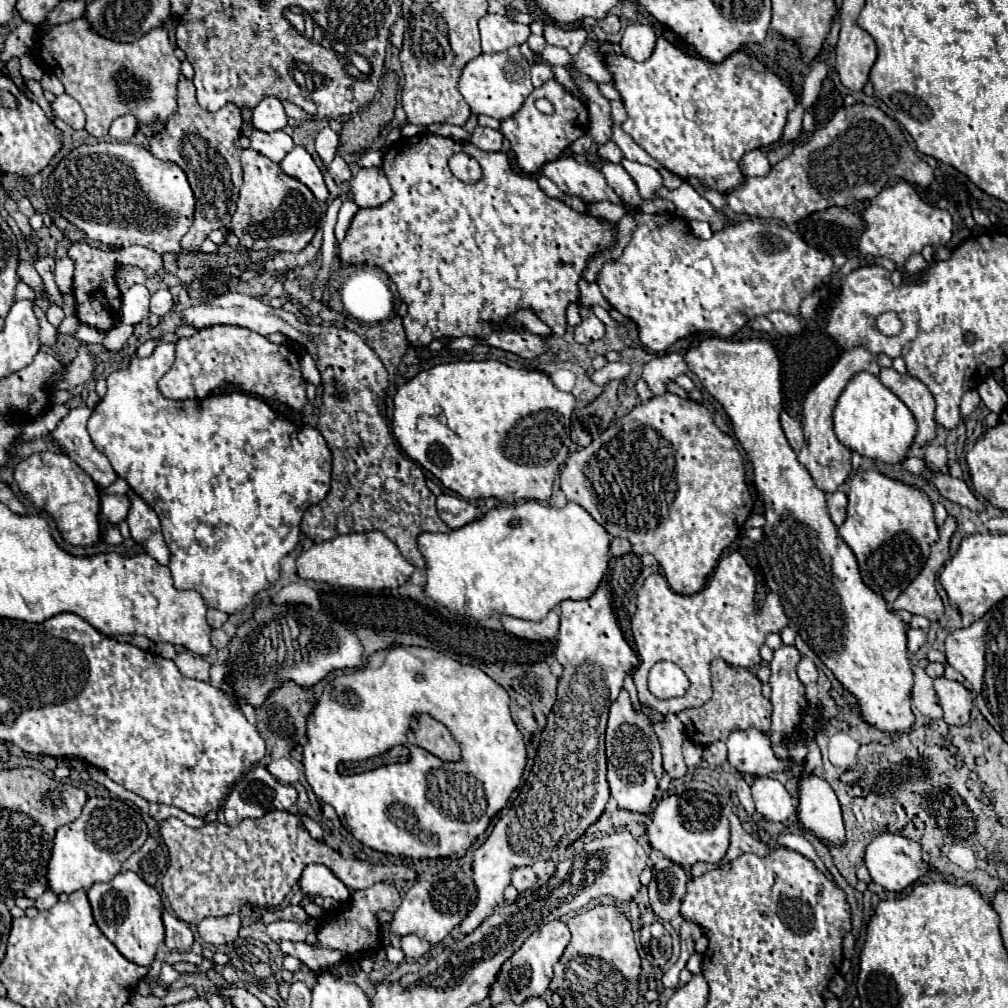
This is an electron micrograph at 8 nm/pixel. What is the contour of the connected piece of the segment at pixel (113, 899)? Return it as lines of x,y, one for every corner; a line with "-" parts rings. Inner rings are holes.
118,873
112,881
108,883
96,883
92,885
88,891
88,901
94,913
94,921
100,927
100,931
116,945
116,949
130,961
138,963
138,965
150,965
154,961
154,955
158,951
158,945
164,941
164,925
162,925
162,897
160,893
146,885
142,881
142,877
138,877
136,873

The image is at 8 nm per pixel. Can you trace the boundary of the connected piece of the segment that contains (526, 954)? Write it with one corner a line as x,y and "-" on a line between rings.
550,921
542,925
536,933
532,933
524,945
502,965
496,983
490,991
490,1005
500,1005
504,1001
522,1003
528,997
540,997
544,991
548,991
548,983
552,979
552,967
562,957
566,945
570,943
570,929
562,921

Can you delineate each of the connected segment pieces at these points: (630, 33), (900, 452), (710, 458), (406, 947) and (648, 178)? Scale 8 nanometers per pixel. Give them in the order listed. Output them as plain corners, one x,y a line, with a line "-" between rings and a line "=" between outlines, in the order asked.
632,23
626,27
620,47
622,53
634,61
646,61
656,45
656,33
650,25
642,25
642,23
=
860,371
848,381
838,397
834,407
834,431
842,445
860,453
862,457
880,459
894,465
904,461
916,437
916,421
910,409
888,387
884,387
876,375
=
664,393
664,395
658,395
650,401
646,401
646,403
640,403
626,417
612,421
612,425
598,439
594,439
588,447
572,453
568,457
562,473
560,473
560,489
562,489
562,493
566,495
568,501
574,501
574,503
582,505
612,537
628,539
632,543
632,551
636,555
652,553
656,557
656,561
660,563
660,567
664,569
664,577
666,577
668,585
672,587
672,591
676,591
680,595
694,595
694,593
704,589
706,579
714,571
716,561
720,559
724,547
728,547
736,539
740,527
744,525
746,517
752,511
752,499
750,499
750,493
748,493
748,487
746,487
746,481
744,481
744,465
742,465
742,457
736,449
734,439
730,435
722,433
714,425
712,415
704,405
700,405
692,399
682,399
674,393
=
410,933
410,935
406,935
406,937
400,939
400,947
402,947
402,951
406,953
408,959
420,959
422,955
428,953
430,943
426,939
420,939
418,935
=
622,159
622,167
628,171
628,175
634,179
634,183
638,185
640,189
640,195
644,199
654,199
656,195
656,189
662,187
662,175
650,167
650,165
640,165
640,163
630,163
628,165
628,159

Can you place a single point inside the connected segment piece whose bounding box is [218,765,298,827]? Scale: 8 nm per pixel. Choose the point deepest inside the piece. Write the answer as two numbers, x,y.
256,792

